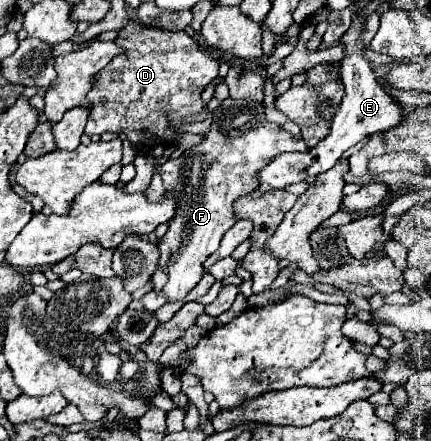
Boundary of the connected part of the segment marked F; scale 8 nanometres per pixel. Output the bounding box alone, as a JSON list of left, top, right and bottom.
[151,97,309,303]

